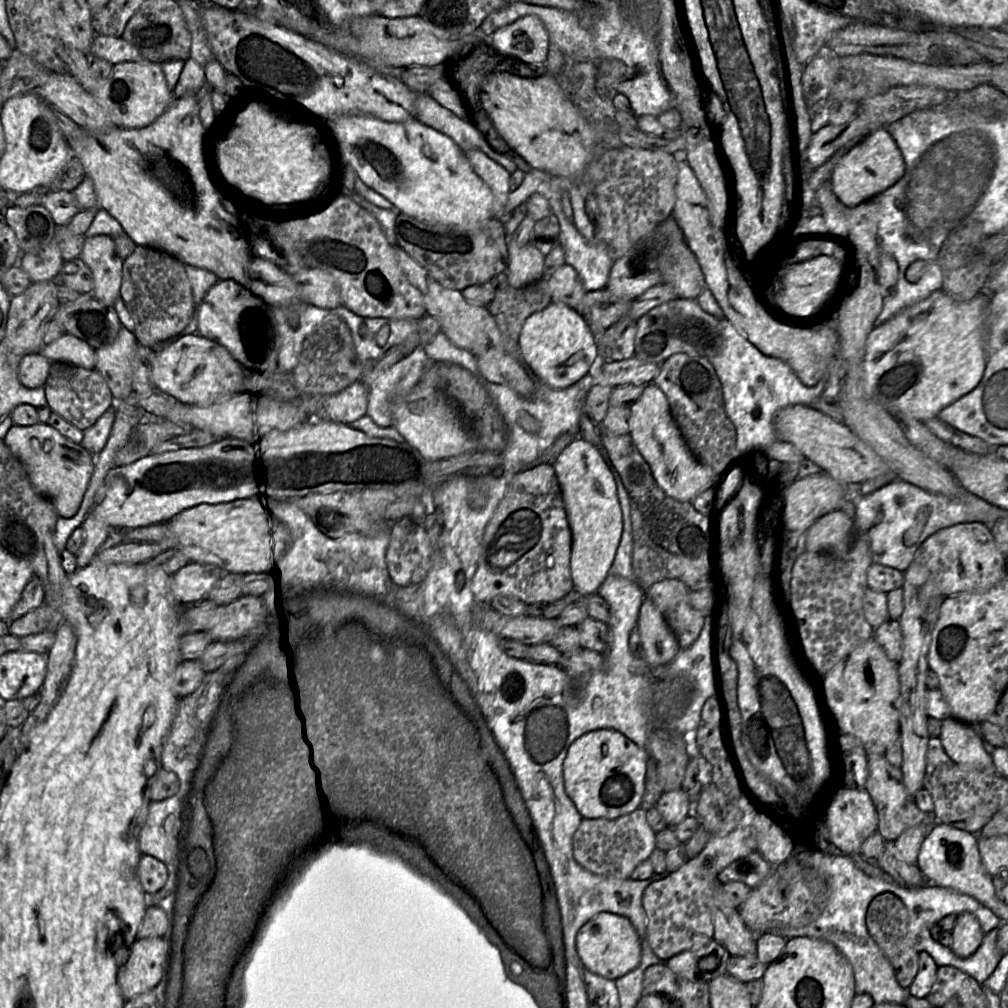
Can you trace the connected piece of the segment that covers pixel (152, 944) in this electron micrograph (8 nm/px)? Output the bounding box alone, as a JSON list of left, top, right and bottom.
[117,937,169,1000]

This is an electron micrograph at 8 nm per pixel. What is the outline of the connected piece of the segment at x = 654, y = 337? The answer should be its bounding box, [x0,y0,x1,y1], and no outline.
[634,298,721,364]

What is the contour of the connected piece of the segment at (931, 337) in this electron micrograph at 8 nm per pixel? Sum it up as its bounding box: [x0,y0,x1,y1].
[863,289,986,422]

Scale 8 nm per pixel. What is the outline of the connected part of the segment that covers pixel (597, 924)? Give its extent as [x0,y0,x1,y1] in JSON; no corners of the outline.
[576,912,641,980]

